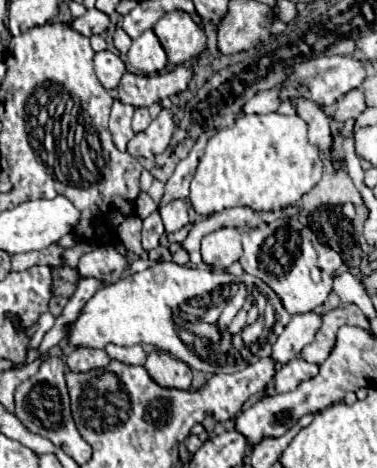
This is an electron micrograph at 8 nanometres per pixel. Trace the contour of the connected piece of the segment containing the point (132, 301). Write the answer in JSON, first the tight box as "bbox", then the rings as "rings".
{"bbox":[68,262,252,372],"rings":[[[160,262],[152,268],[146,268],[144,272],[126,274],[120,282],[100,288],[92,300],[84,306],[82,316],[76,320],[76,324],[68,330],[68,338],[74,346],[88,346],[88,348],[104,348],[106,344],[118,344],[118,346],[134,346],[134,344],[152,344],[178,360],[186,362],[190,368],[204,370],[204,372],[218,372],[218,366],[212,366],[204,360],[200,360],[196,354],[192,354],[184,342],[178,342],[176,324],[172,320],[174,310],[188,302],[194,296],[204,296],[208,292],[230,284],[231,282],[243,283],[246,288],[252,288],[252,275],[244,273],[244,282],[238,282],[238,278],[225,270],[213,268],[188,268],[178,266],[174,262]]]}

